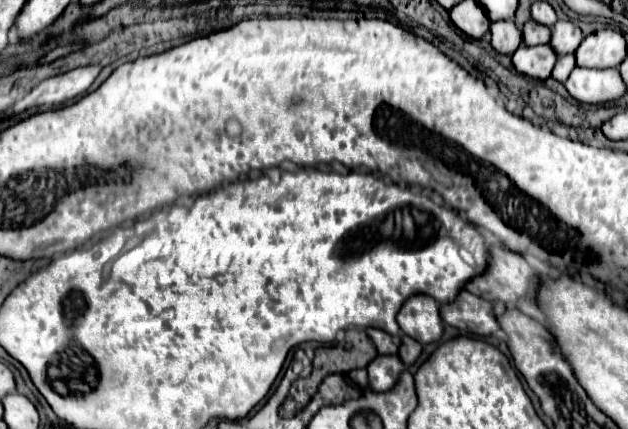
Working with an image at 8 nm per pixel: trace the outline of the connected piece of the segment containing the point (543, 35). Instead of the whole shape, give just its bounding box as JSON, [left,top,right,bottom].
[523,21,551,45]

